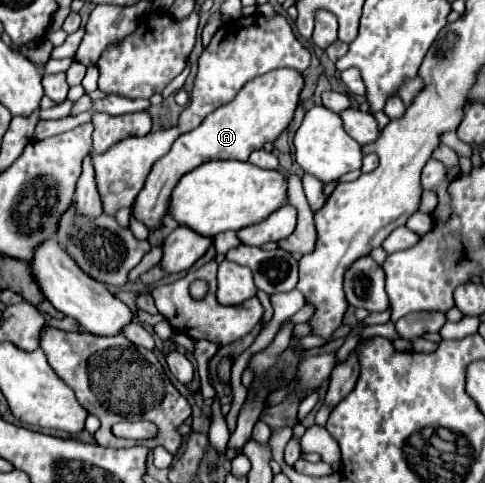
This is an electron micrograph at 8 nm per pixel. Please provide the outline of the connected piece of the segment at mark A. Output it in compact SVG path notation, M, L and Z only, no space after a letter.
M276 69L262 77L248 81L246 87L242 87L242 91L236 95L234 101L210 113L200 123L198 129L180 135L174 141L172 151L152 165L148 179L144 183L144 189L138 193L134 201L134 207L132 207L134 219L144 223L148 231L160 229L162 219L170 211L170 195L182 175L214 159L248 161L252 151L260 149L266 141L274 141L292 121L302 87L304 87L304 79L294 69Z

